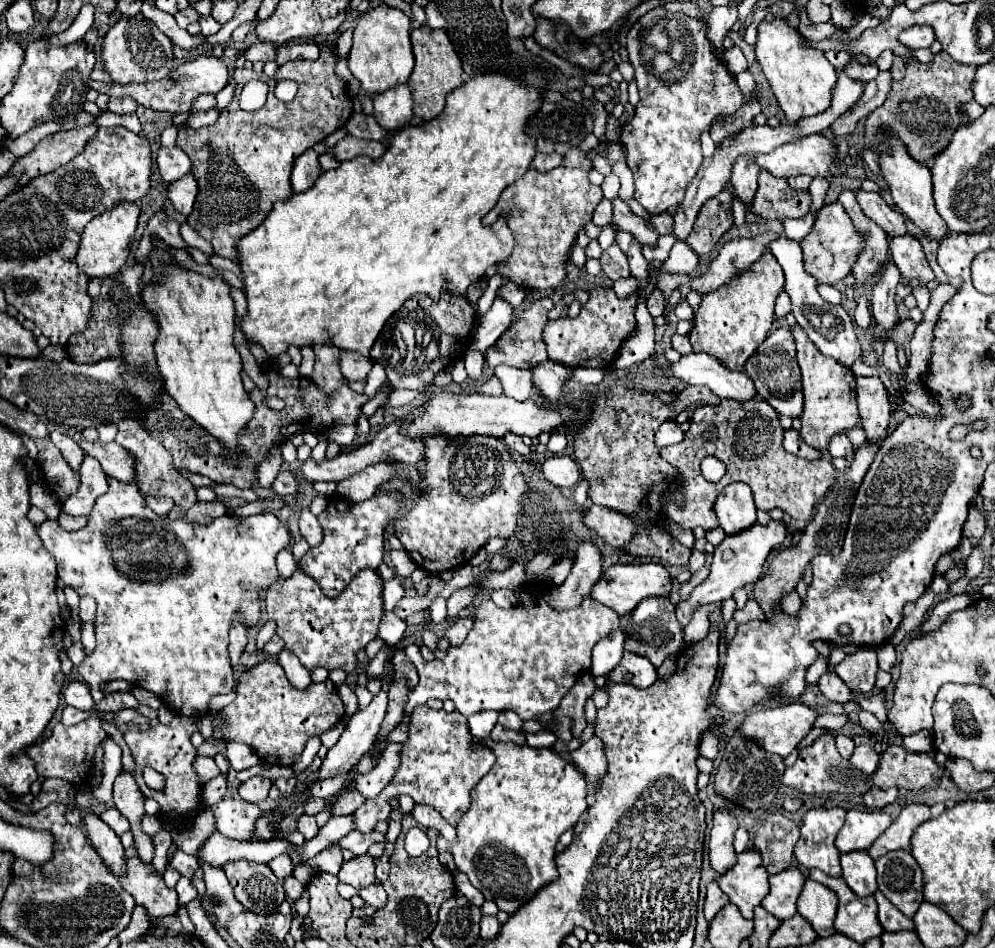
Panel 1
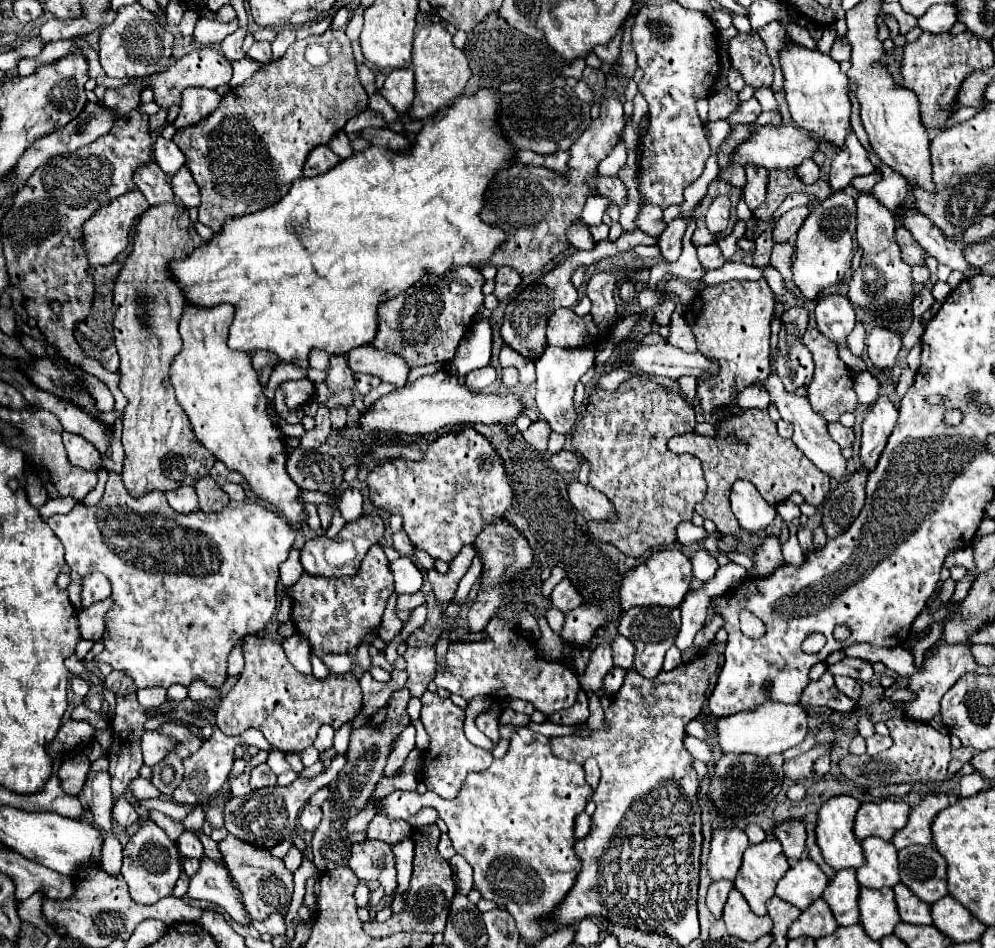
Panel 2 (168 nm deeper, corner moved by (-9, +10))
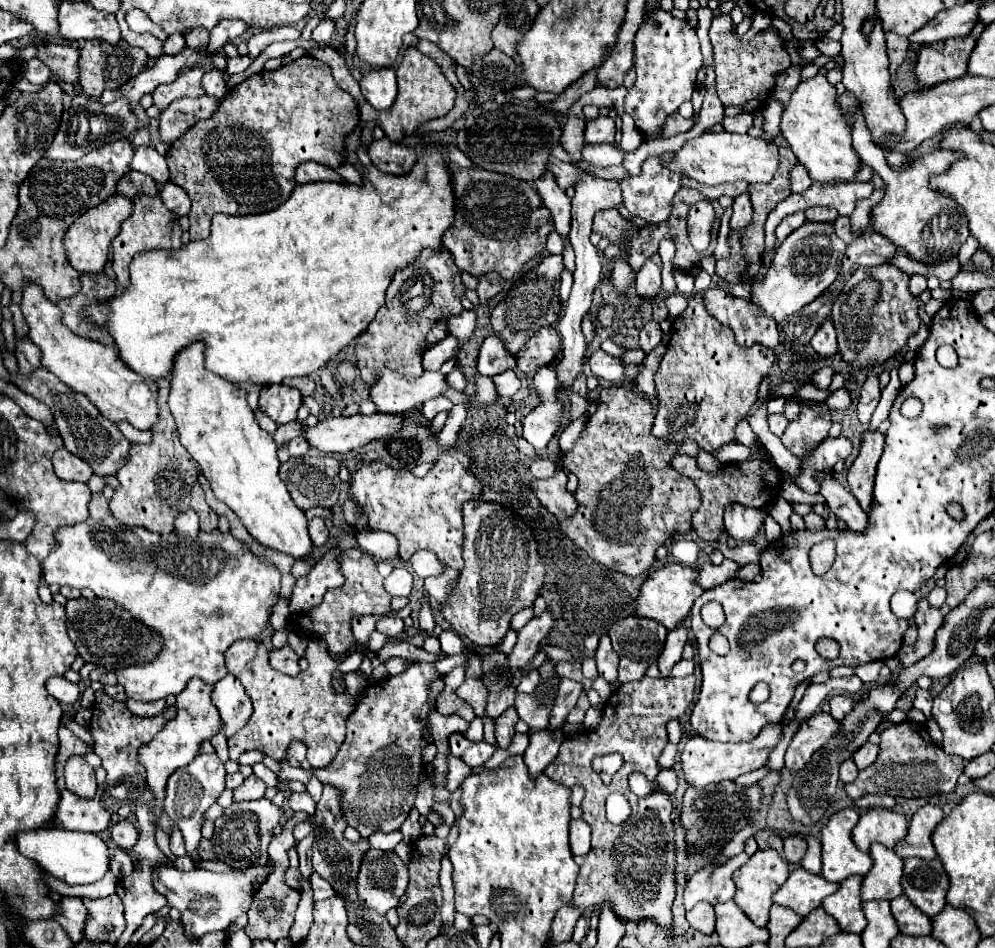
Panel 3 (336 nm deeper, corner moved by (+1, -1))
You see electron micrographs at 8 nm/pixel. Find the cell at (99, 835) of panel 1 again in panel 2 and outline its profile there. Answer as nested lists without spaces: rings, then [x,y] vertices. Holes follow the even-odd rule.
[[[90,770],[82,788],[82,796],[88,802],[90,812],[94,814],[94,822],[100,830],[112,830],[112,806],[114,796],[110,790],[110,774],[108,770]]]

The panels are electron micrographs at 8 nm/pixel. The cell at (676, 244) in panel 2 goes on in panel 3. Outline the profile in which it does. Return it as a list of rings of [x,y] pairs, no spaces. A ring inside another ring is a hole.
[[[652,255],[646,259],[644,267],[636,273],[636,291],[638,295],[652,297],[660,293],[660,271],[662,271],[662,261],[660,255]]]

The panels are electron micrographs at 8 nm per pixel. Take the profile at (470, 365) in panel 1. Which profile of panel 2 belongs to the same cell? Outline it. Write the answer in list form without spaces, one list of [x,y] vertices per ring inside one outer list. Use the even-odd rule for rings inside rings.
[[[486,366],[482,370],[472,370],[466,376],[466,388],[470,392],[484,392],[494,380],[496,380],[496,370],[492,366]]]

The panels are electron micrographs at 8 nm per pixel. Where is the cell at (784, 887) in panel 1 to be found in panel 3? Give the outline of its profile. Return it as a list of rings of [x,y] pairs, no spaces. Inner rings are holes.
[[[798,867],[790,873],[786,883],[776,891],[772,901],[804,917],[812,909],[816,909],[820,901],[832,895],[836,889],[838,889],[836,883],[828,883],[822,875],[812,875],[806,869]]]

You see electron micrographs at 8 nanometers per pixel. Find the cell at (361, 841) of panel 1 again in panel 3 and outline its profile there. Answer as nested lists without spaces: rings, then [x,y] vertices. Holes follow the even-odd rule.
[[[376,831],[376,835],[370,835],[368,837],[370,845],[374,849],[382,849],[382,851],[394,851],[394,847],[402,841],[402,833],[400,831],[392,831],[392,833],[382,833],[382,831]]]

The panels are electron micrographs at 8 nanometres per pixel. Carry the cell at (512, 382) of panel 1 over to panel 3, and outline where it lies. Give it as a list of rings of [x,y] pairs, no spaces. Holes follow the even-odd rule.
[[[488,337],[482,347],[480,347],[480,355],[478,355],[478,371],[480,375],[486,377],[494,377],[502,371],[516,371],[518,373],[518,363],[514,359],[514,355],[508,355],[504,343],[498,337]]]

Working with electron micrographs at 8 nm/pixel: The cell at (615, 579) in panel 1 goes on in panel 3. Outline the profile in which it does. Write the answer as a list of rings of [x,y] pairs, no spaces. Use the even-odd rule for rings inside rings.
[[[668,561],[666,565],[658,567],[656,571],[650,573],[650,577],[640,587],[640,595],[636,601],[636,615],[654,619],[654,621],[662,623],[668,631],[674,629],[676,623],[688,615],[696,597],[702,595],[702,589],[694,583],[694,579],[696,579],[696,571],[688,565]]]

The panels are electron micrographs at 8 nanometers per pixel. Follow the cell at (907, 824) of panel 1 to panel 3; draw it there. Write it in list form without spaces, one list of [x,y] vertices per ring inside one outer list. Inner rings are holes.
[[[924,805],[918,809],[908,825],[908,837],[904,841],[896,843],[894,851],[902,859],[906,857],[920,857],[920,859],[936,859],[934,845],[930,841],[930,835],[934,827],[942,821],[942,809],[938,805]]]

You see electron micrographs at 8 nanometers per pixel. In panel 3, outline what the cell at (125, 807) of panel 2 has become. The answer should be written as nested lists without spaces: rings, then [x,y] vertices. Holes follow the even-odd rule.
[[[124,819],[124,821],[118,821],[116,825],[112,825],[112,841],[118,847],[122,847],[124,851],[134,847],[136,839],[138,839],[138,831],[136,831],[136,827],[130,821]]]

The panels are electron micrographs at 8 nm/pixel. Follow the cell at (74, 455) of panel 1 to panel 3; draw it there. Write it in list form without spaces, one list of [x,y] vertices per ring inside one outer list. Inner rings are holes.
[[[58,449],[56,453],[54,453],[54,459],[52,459],[52,463],[54,463],[54,473],[60,477],[60,479],[64,479],[64,481],[88,481],[90,479],[90,475],[94,473],[90,467],[88,467],[88,463],[84,463],[82,459],[78,459],[76,455],[72,455],[68,449]]]

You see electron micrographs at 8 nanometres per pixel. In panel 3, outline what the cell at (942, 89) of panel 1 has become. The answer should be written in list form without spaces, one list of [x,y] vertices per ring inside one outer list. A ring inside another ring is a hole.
[[[952,37],[932,45],[924,45],[918,51],[914,75],[920,87],[926,91],[946,79],[964,77],[968,71],[968,57],[974,49],[972,37]]]

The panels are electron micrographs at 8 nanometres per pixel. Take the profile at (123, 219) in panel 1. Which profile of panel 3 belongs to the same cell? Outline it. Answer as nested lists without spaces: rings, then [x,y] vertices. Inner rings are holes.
[[[112,195],[106,201],[102,201],[100,205],[88,209],[78,221],[74,221],[74,225],[68,229],[66,237],[64,237],[64,247],[66,247],[66,255],[70,265],[78,271],[78,273],[100,273],[108,261],[108,249],[112,239],[118,235],[120,231],[120,223],[126,221],[132,215],[132,199],[124,197],[124,195]]]

